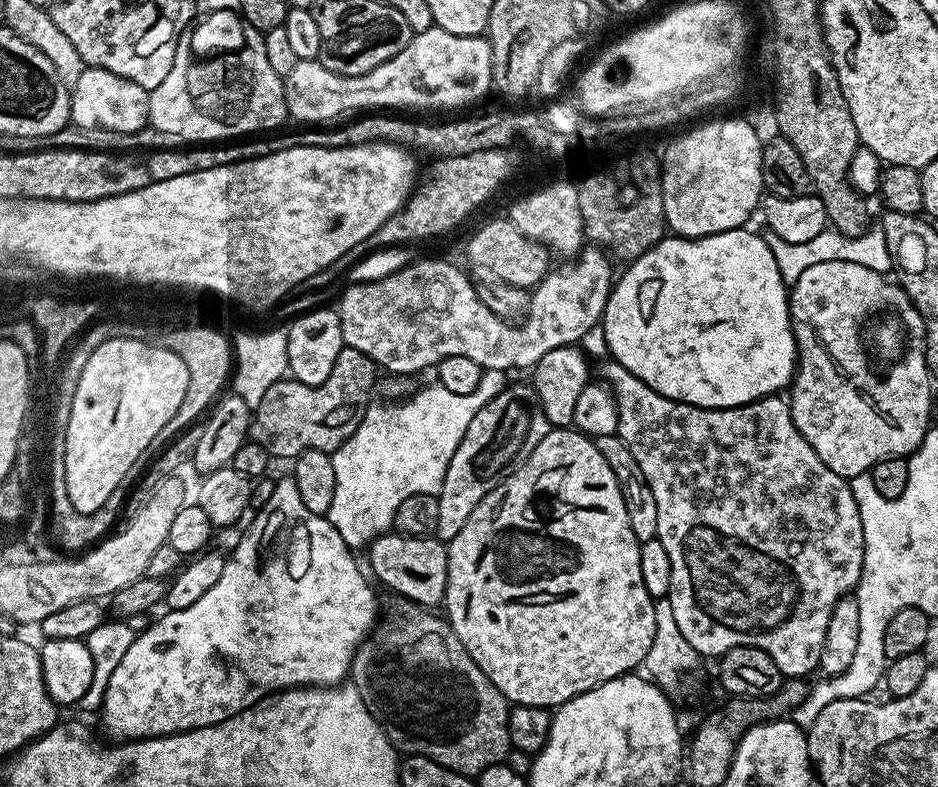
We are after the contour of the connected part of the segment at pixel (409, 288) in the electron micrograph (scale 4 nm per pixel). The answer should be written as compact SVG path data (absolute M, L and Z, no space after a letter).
M588 246L579 253L578 258L573 259L565 268L549 271L548 275L531 289L530 299L528 302L528 312L518 326L513 326L509 321L501 317L495 316L482 301L479 300L478 294L474 287L473 281L468 281L458 269L452 264L447 264L444 260L416 260L413 264L408 264L405 268L400 268L395 272L389 271L388 282L386 282L386 274L380 274L375 277L375 280L368 280L365 284L352 284L340 296L340 304L338 303L338 311L340 313L340 321L342 322L342 334L344 335L344 343L347 347L354 350L362 350L362 354L366 354L376 363L377 369L383 370L388 374L417 374L423 368L431 369L439 364L442 358L470 358L474 362L480 364L481 369L493 368L494 370L502 370L507 373L511 368L525 368L531 370L535 368L538 358L543 358L544 355L550 354L550 350L554 350L558 346L566 346L567 344L576 346L581 342L580 339L591 330L592 327L601 323L604 315L604 307L608 301L608 293L612 291L614 283L614 272L612 276L613 261L599 247Z

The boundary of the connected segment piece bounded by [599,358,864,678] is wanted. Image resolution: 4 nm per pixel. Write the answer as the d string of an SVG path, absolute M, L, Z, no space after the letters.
M605 358L601 362L599 379L611 388L616 399L620 415L618 434L630 454L634 454L634 462L638 462L638 470L642 470L650 490L654 490L654 503L658 506L656 539L662 542L662 546L666 546L666 554L670 554L670 590L667 598L674 610L674 619L682 637L704 658L722 657L726 650L734 650L734 646L754 646L758 650L766 650L766 654L774 658L774 666L778 666L778 670L786 678L808 678L812 671L815 673L819 669L819 658L822 655L831 611L840 599L847 597L855 589L862 574L862 518L858 514L858 502L854 502L851 483L845 477L834 474L834 470L830 470L830 466L826 466L826 462L822 462L822 458L814 454L814 446L810 446L810 442L802 438L798 426L794 426L791 403L783 395L764 396L753 404L733 408L699 408L658 394L653 388L646 386L646 382L630 374L626 366L611 358Z

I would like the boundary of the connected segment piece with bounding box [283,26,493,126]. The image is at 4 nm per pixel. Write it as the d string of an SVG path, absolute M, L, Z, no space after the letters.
M433 26L430 30L415 33L406 47L398 50L394 58L382 62L382 66L374 66L366 74L343 76L337 72L326 70L319 59L297 60L294 70L283 77L284 101L288 107L289 117L294 121L301 120L304 126L324 126L336 122L343 112L360 114L365 110L408 110L404 108L468 108L476 104L492 87L492 47L487 35L459 36L450 34L450 30L442 30Z

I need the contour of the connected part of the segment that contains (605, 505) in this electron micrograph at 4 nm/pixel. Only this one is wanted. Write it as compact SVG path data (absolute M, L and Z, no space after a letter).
M572 426L552 428L546 438L534 446L530 458L526 458L526 462L522 462L522 466L510 473L497 488L490 490L490 494L486 494L486 498L474 506L470 518L466 518L466 526L462 526L462 530L458 530L458 534L447 541L448 573L442 608L448 625L454 634L458 634L458 642L466 646L470 658L478 662L482 674L494 682L509 705L521 704L555 710L570 702L570 698L578 698L578 694L586 694L586 690L602 686L602 682L635 673L650 653L655 634L655 599L646 590L646 582L642 582L640 545L640 541L634 538L634 530L630 530L630 518L626 514L626 502L618 478L614 470L610 470L610 462L602 458L595 439L577 432Z

